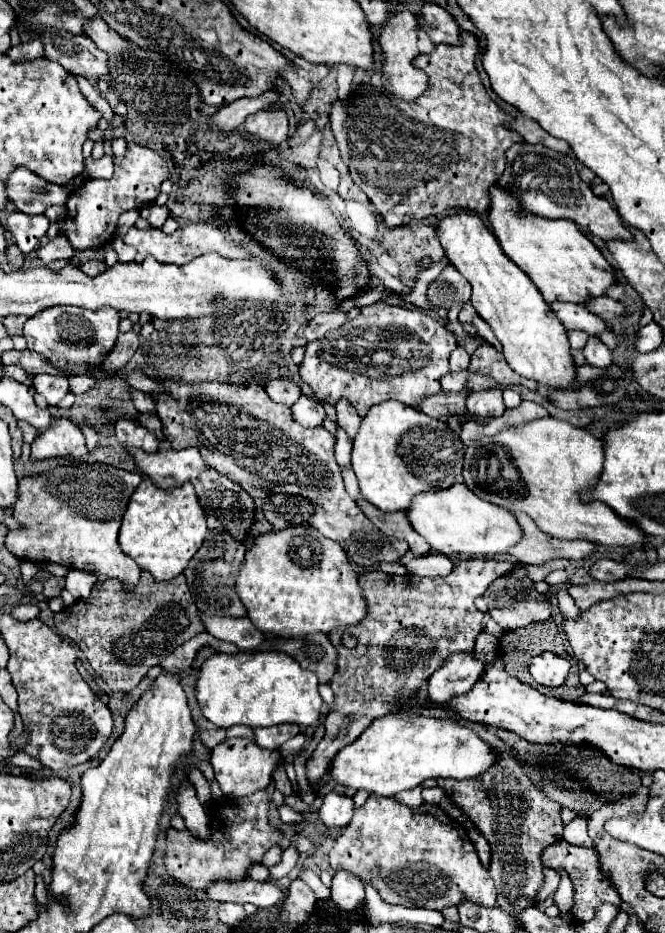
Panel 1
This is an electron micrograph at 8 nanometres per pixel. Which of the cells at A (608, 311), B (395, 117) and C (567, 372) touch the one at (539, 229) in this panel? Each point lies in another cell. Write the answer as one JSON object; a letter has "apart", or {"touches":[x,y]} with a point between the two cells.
{"A":{"touches":[594,297]},"B":{"touches":[489,195]},"C":{"touches":[518,266]}}

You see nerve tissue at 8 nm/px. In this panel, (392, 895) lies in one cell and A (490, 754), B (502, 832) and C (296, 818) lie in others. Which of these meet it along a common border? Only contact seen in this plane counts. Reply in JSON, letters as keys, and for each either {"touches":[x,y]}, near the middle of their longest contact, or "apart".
{"A":{"touches":[381,794]},"B":{"touches":[494,885]},"C":"apart"}

